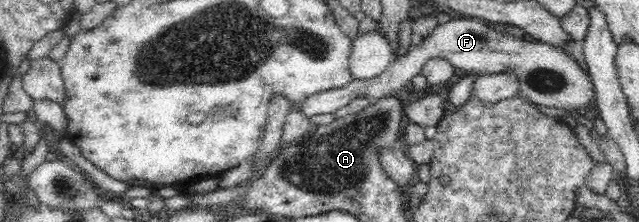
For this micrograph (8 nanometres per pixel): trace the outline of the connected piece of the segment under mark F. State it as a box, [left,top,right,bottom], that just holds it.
[299,18,595,118]

